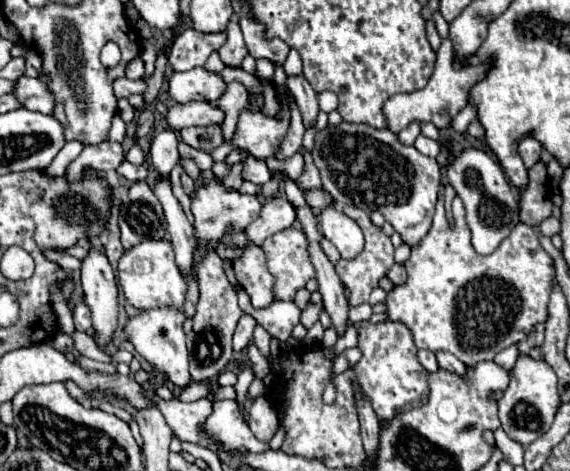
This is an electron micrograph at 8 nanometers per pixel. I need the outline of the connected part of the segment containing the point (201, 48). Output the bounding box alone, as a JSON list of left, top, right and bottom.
[170,28,226,72]

